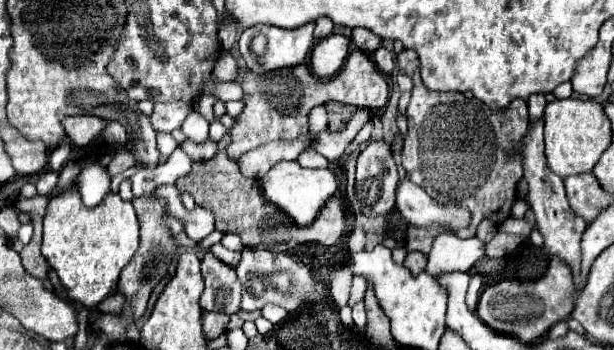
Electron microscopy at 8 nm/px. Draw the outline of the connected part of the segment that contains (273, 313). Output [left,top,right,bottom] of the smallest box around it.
[261,305,287,325]

